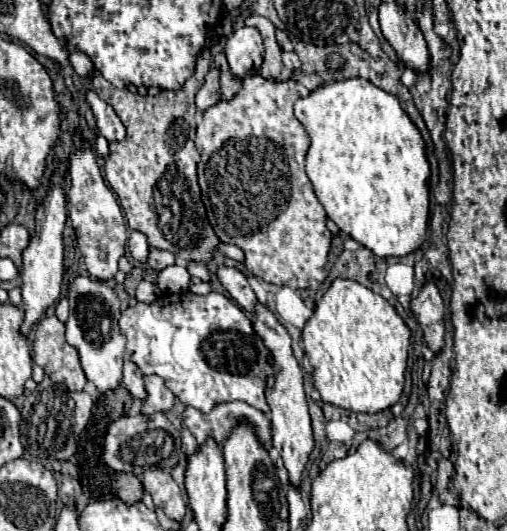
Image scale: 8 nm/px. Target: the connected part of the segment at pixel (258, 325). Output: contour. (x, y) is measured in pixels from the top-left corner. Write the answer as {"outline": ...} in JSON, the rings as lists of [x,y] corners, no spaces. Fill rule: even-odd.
{"outline":[[[257,303],[255,315],[253,315],[253,327],[255,331],[265,339],[265,345],[271,351],[273,365],[277,367],[277,375],[269,377],[267,381],[267,403],[271,407],[271,425],[273,425],[273,445],[279,451],[279,455],[285,461],[285,469],[289,471],[289,483],[299,489],[303,469],[309,461],[309,455],[313,451],[313,431],[311,431],[311,417],[309,417],[309,405],[303,389],[303,373],[293,357],[291,351],[291,337],[287,329],[275,319],[275,315],[261,303]]]}

